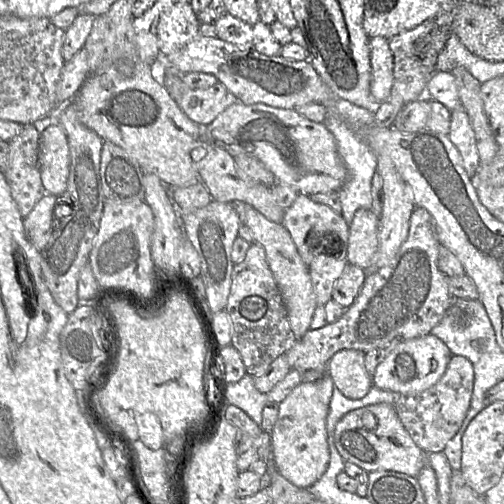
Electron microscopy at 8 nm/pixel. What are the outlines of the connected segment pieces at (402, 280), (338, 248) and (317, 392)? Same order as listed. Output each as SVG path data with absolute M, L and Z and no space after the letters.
M416 206L410 218L407 239L392 260L376 272L367 274L358 296L353 304L346 308L339 320L326 323L320 329L309 329L301 338L295 339L284 353L290 367L301 372L314 369L327 370L328 362L339 350L354 349L366 354L373 349L395 346L399 341L431 333L454 300L448 289L447 277L449 276L442 273L438 267L440 246L431 215L426 209Z
M298 194L295 202L285 210L282 225L291 235L299 255L308 266L317 255L337 258L343 251L347 256L349 225L342 214L330 207L313 202L309 196Z
M328 373L311 382L301 382L279 404L278 417L271 431L272 460L281 475L301 488L308 488L327 470L330 452L326 420L334 383Z

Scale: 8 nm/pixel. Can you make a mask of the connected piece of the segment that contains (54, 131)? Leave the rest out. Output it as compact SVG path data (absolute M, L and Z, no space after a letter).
M58 122L48 126L40 135L39 168L46 193L60 195L66 191L70 150L66 133Z

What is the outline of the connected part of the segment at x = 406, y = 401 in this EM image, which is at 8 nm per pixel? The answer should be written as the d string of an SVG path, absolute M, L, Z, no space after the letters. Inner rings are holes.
M452 355L443 376L433 386L418 393L399 393L400 398L394 406L397 415L413 441L424 452L443 452L448 441L459 431L471 405L474 379L471 361L464 356Z

